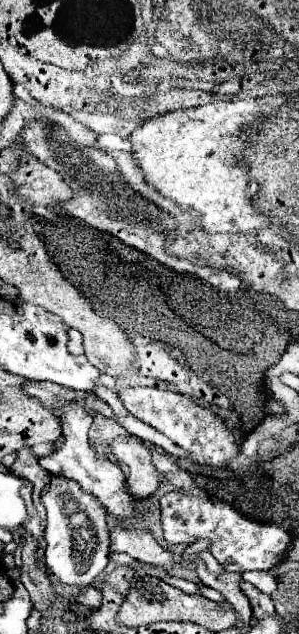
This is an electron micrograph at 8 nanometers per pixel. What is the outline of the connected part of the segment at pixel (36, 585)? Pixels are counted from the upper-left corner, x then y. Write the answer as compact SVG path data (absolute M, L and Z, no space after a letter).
M30 533L22 535L22 577L20 581L28 589L32 603L38 611L44 611L50 601L54 599L52 583L46 575L46 565L38 561L36 551L38 551L38 539L32 537Z

